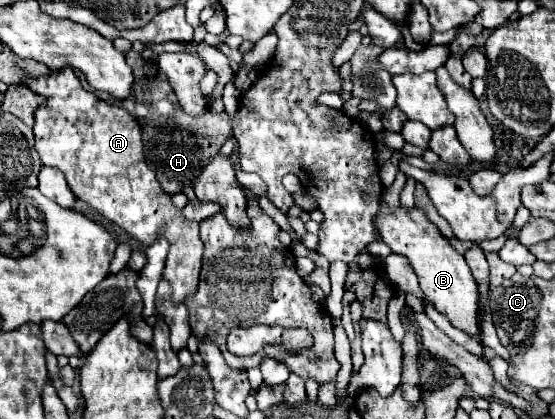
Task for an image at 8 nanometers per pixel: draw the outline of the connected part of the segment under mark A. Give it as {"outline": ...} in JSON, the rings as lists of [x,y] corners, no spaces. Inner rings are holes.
{"outline":[[[71,67],[50,76],[28,78],[28,88],[44,96],[44,104],[36,110],[36,150],[44,166],[58,168],[74,192],[92,210],[120,226],[142,246],[154,244],[158,234],[166,234],[170,240],[170,252],[162,278],[172,282],[176,296],[172,304],[182,304],[200,280],[202,266],[202,240],[198,226],[188,222],[182,212],[172,204],[172,198],[162,192],[154,172],[144,162],[144,146],[140,138],[140,126],[124,108],[100,102],[92,92],[84,90]],[[196,282],[196,284],[190,284]]]}

